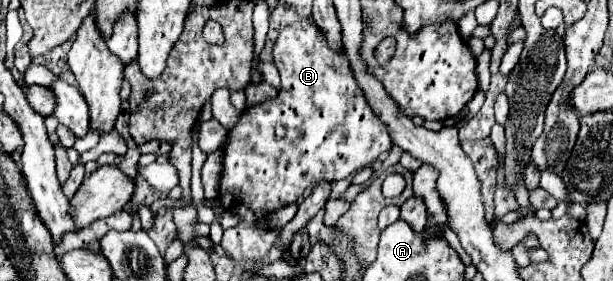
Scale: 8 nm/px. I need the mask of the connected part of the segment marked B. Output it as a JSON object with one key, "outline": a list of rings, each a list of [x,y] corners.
{"outline":[[[311,18],[293,22],[291,26],[283,28],[273,48],[273,60],[281,74],[279,96],[245,108],[237,126],[229,132],[229,142],[223,150],[219,198],[225,210],[239,216],[239,226],[223,232],[221,246],[237,264],[245,260],[261,262],[267,256],[277,238],[277,230],[261,228],[261,222],[269,212],[293,204],[313,182],[333,182],[353,176],[355,172],[371,166],[379,154],[391,150],[393,146],[387,126],[381,124],[381,120],[373,114],[361,88],[353,80],[347,54],[343,50],[333,52]]]}

